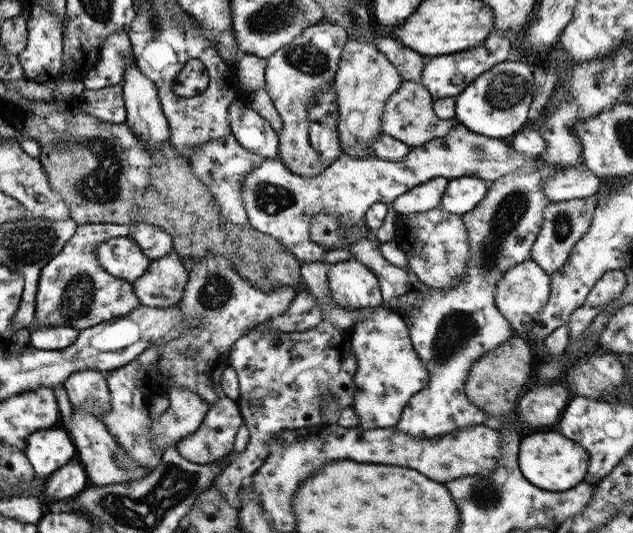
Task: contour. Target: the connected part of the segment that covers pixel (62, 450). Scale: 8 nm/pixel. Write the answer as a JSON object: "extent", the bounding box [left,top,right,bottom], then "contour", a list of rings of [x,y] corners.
{"extent":[23,427,75,479],"contour":[[[55,427],[41,429],[28,437],[26,448],[23,451],[34,468],[35,476],[46,479],[65,467],[75,456],[74,442],[69,434]]]}

